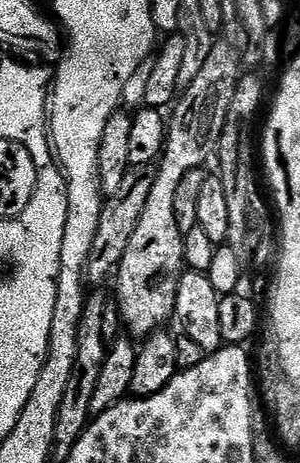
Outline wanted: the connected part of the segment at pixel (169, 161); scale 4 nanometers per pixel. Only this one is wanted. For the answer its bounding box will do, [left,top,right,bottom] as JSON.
[115,40,243,339]

